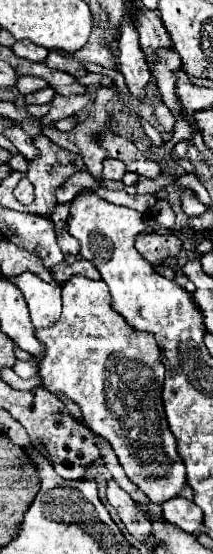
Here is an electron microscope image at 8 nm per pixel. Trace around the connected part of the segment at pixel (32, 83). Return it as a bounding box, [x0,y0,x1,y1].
[16,77,48,95]

